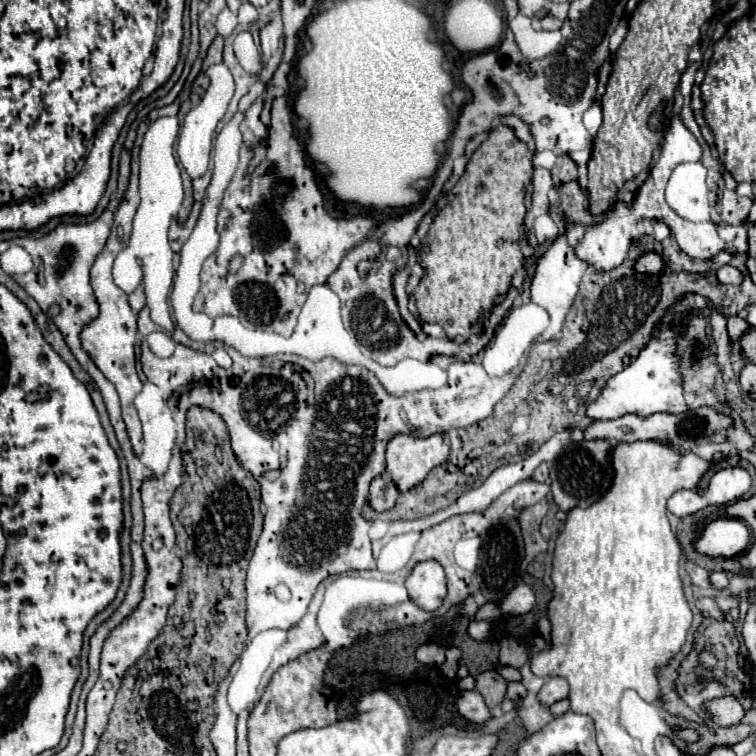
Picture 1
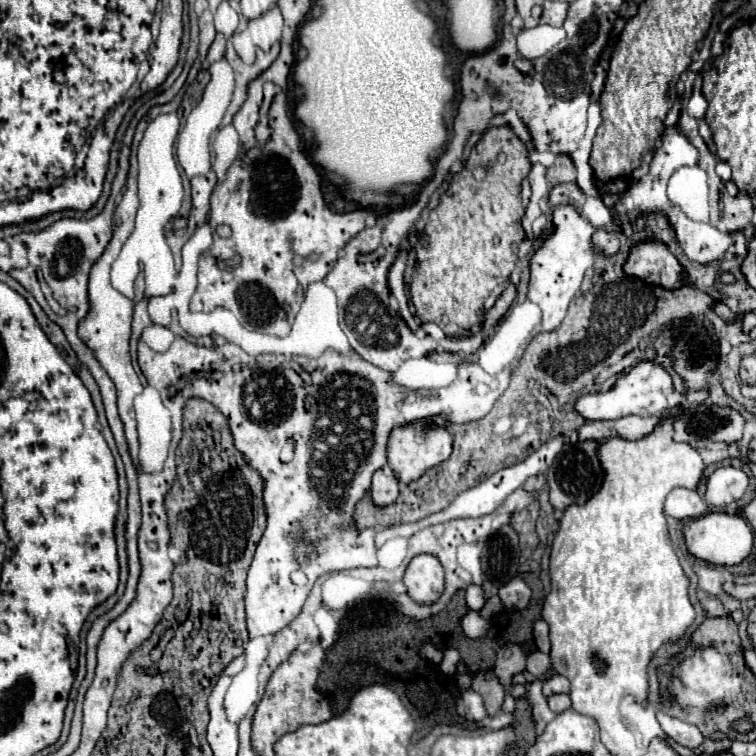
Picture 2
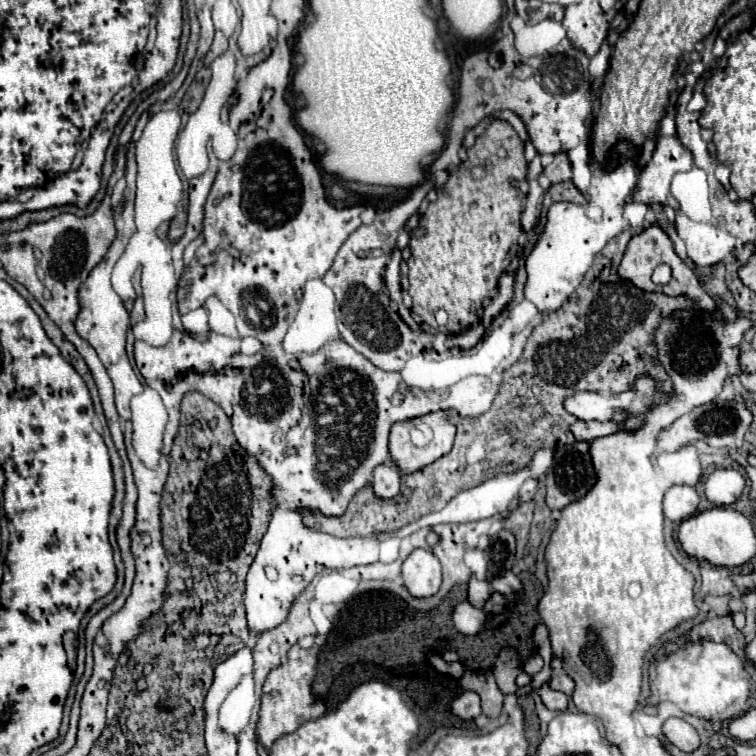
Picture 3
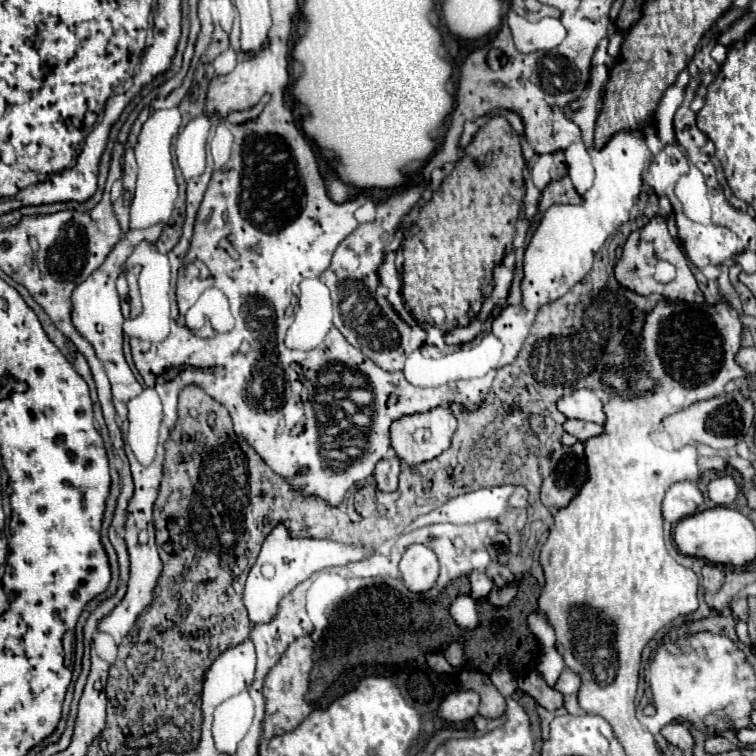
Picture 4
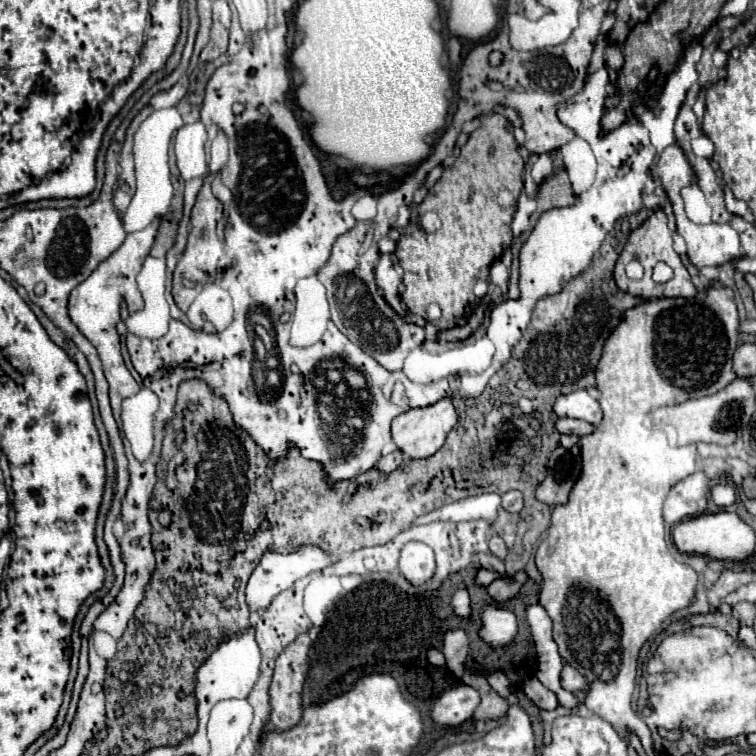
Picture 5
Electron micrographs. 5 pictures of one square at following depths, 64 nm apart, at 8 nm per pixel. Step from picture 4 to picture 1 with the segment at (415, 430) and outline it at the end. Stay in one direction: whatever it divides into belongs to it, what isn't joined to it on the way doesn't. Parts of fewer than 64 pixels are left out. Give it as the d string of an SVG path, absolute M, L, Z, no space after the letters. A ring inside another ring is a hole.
M398 434L386 450L386 474L400 492L420 484L428 472L448 460L448 440L442 434L430 438L414 438Z

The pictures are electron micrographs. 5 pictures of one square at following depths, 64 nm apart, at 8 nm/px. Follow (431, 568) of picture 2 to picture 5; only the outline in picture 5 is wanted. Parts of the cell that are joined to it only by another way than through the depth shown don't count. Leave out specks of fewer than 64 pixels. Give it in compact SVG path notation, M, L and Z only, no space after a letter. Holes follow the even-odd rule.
M408 542L400 554L400 572L412 586L426 584L436 570L434 552L422 542Z

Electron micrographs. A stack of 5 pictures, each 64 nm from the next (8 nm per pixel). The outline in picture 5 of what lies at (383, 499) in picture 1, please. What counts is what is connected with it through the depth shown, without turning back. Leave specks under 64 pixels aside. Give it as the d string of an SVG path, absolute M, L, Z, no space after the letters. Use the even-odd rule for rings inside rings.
M396 450L396 452L392 452L392 454L382 456L382 458L378 460L376 468L378 468L382 474L390 474L390 472L394 472L400 464L402 464L402 452Z

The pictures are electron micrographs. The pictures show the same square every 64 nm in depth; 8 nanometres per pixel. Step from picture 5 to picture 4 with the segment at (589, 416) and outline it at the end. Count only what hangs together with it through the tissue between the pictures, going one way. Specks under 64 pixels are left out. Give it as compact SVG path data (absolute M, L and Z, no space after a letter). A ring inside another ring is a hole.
M574 390L568 396L558 400L558 410L566 414L566 418L576 420L590 420L596 424L604 424L606 416L602 410L602 400L596 398L592 390Z

